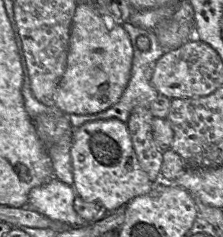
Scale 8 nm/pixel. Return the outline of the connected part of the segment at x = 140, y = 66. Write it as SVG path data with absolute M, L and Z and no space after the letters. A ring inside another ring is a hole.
M130 22L124 23L122 27L128 33L134 50L131 77L128 82L128 85L126 86L120 100L116 104L114 104L113 106L111 106L110 108L102 112L96 114L87 114L87 115L75 115L75 114L67 115L69 122L74 129L80 127L81 125L87 122L96 121L96 120L106 120L111 118L119 119L120 121L127 124L130 114L135 107L143 106L143 107L150 108L152 102L155 101L160 95L160 93L152 86L151 78L154 72L155 65L158 59L161 56L163 56L165 50L159 44L155 32L153 30L146 30L134 26ZM140 36L146 36L149 39L150 45L148 50L140 50L137 47L136 42Z

